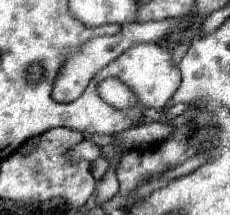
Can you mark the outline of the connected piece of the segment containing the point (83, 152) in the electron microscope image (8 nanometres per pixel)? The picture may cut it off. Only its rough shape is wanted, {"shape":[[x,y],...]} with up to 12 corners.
{"shape":[[84,139],[70,151],[70,157],[96,161],[102,155],[96,143]]}

